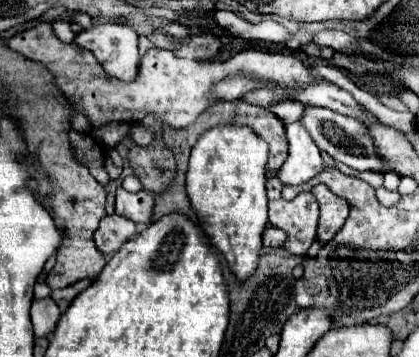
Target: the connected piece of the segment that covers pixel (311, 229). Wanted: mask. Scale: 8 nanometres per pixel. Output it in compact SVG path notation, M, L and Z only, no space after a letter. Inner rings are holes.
M276 174L268 176L266 190L268 190L268 208L270 208L270 222L276 228L288 232L286 250L294 254L306 254L310 244L316 240L318 228L318 202L312 192L302 192L294 200L284 200L280 190L282 182Z

